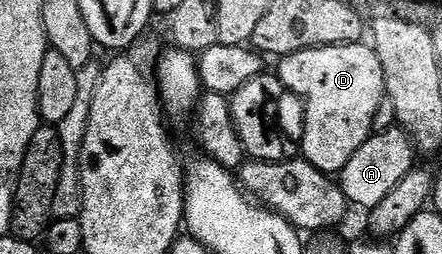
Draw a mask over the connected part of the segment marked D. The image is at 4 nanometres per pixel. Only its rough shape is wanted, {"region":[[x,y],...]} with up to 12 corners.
{"region":[[367,43],[290,53],[302,160],[337,175],[387,88]]}

